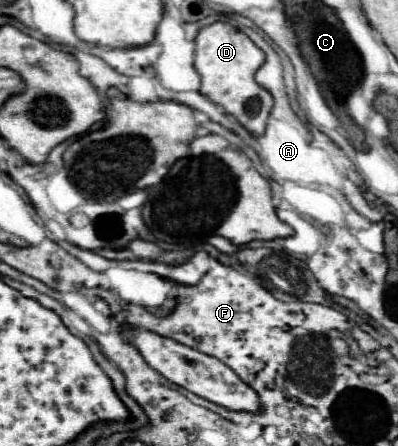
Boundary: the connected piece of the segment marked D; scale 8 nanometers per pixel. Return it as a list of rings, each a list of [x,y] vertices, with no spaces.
[[[220,21],[202,27],[194,43],[196,43],[194,67],[202,79],[200,93],[206,95],[216,105],[220,105],[252,135],[262,135],[266,119],[272,109],[272,95],[254,81],[254,73],[264,63],[266,55],[240,29]]]

